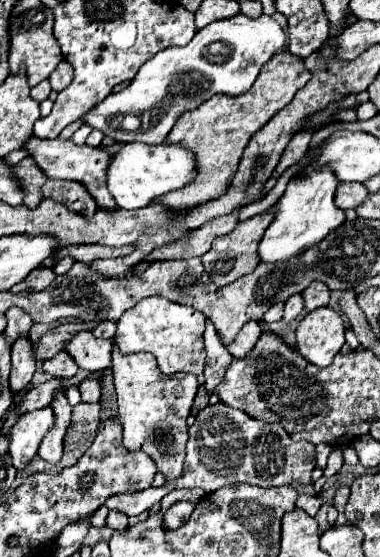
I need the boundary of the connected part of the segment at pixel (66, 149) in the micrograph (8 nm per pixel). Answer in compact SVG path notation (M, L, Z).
M32 136L24 148L30 150L30 156L38 162L38 166L48 174L48 178L62 178L62 180L78 180L82 182L92 198L98 202L98 208L114 210L116 202L106 190L106 166L110 162L110 154L106 154L102 148L90 148L90 146L76 146L72 140L40 140Z

